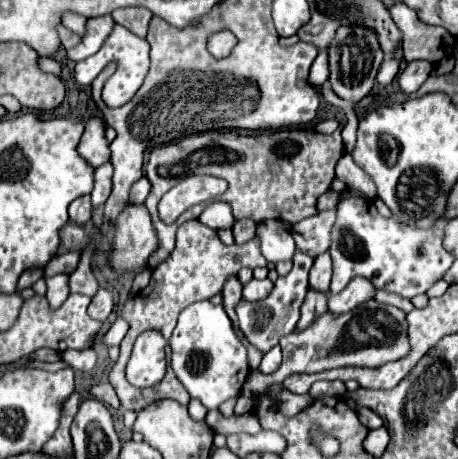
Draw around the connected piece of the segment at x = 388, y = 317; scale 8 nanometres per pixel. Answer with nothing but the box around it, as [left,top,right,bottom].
[242,300,410,396]

